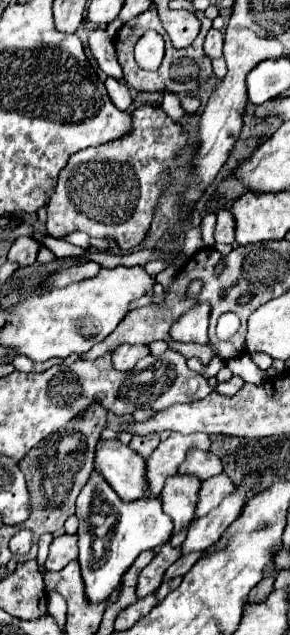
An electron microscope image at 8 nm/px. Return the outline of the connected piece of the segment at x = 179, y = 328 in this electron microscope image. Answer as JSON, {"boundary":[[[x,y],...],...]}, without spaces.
{"boundary":[[[198,302],[194,308],[186,310],[172,324],[170,338],[176,342],[208,344],[208,318],[210,318],[210,304]]]}

